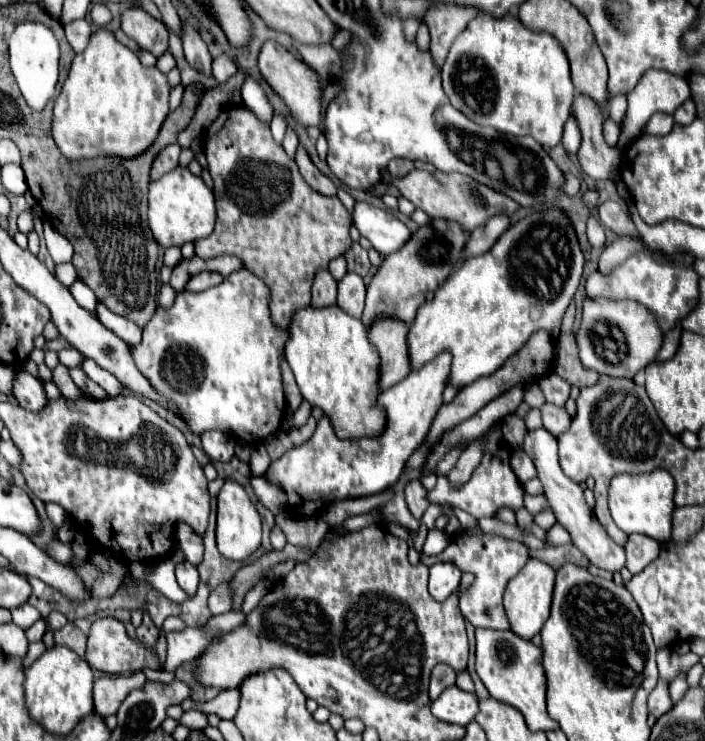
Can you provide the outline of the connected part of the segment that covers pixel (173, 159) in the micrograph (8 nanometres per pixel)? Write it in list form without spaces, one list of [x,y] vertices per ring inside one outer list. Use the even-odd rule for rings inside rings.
[[[174,143],[174,145],[168,145],[166,149],[162,149],[158,153],[158,157],[154,159],[152,163],[152,171],[150,171],[150,181],[156,181],[160,179],[164,173],[172,171],[178,167],[178,155],[180,155],[180,147]]]

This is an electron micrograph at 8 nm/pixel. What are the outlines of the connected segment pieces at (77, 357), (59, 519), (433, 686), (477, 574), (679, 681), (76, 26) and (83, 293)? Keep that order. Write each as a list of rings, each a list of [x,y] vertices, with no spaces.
[[[60,349],[58,351],[58,363],[68,367],[68,369],[80,365],[80,361],[84,361],[84,357],[78,351],[72,351],[72,349]]]
[[[47,503],[46,513],[54,525],[55,530],[58,530],[63,525],[67,517],[67,513],[64,511],[64,509],[56,503]]]
[[[440,663],[434,667],[432,677],[430,677],[430,699],[434,701],[444,689],[448,689],[450,685],[454,685],[456,681],[456,673],[452,671],[452,667]]]
[[[458,533],[456,537],[452,537],[448,549],[444,549],[440,555],[436,557],[428,557],[428,555],[420,555],[420,563],[424,563],[426,567],[432,567],[438,561],[446,561],[446,563],[454,563],[462,573],[472,573],[474,581],[466,591],[460,591],[460,611],[464,615],[466,621],[470,621],[476,629],[510,629],[508,617],[504,615],[504,607],[502,607],[502,593],[506,587],[506,581],[516,575],[520,571],[520,567],[524,567],[524,563],[528,561],[528,549],[526,545],[518,543],[518,541],[508,541],[502,537],[494,537],[494,535],[464,535]]]
[[[678,675],[676,679],[674,679],[674,683],[670,685],[670,695],[672,695],[672,701],[674,703],[678,703],[682,697],[684,697],[684,693],[688,691],[688,683],[686,683],[686,675]]]
[[[80,19],[80,21],[68,23],[68,25],[64,27],[64,31],[66,31],[66,39],[68,39],[68,43],[72,45],[72,49],[74,49],[76,53],[82,53],[82,51],[86,49],[86,45],[88,45],[90,35],[92,35],[92,27],[90,27],[84,19]]]
[[[74,281],[72,287],[70,287],[70,293],[72,293],[72,297],[74,297],[84,309],[88,309],[88,311],[94,313],[98,299],[96,299],[96,295],[92,295],[92,291],[90,291],[82,281]]]

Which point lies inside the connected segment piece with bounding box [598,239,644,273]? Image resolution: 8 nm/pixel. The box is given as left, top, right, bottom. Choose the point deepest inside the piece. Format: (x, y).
(616, 253)

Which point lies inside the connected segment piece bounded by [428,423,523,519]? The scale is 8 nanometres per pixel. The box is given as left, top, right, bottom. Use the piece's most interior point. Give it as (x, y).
(493, 484)

